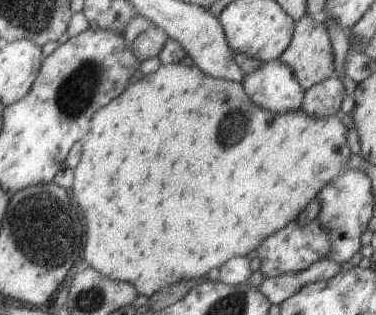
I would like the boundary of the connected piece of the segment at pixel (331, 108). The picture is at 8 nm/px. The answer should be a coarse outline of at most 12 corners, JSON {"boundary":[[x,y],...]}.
{"boundary":[[337,74],[304,93],[302,108],[319,119],[341,114],[345,86]]}

